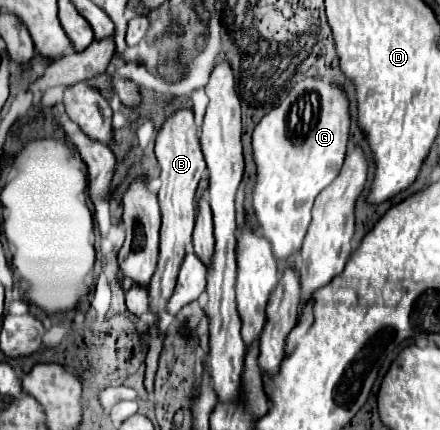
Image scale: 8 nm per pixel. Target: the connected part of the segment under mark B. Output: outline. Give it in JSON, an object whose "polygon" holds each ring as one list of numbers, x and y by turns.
{"polygon":[[180,108,164,120,156,136,156,158,160,164,160,182,162,182,158,190,158,202,162,212,160,260,158,260,156,274,152,276,152,282,150,282,150,312,156,318,162,318,162,314,166,314,166,302,172,296,180,264,186,256,186,250,192,244,192,228,194,228,194,216,196,216,194,194,206,170,206,162,204,162,196,134,198,134,198,126,194,120,194,112,190,108]]}

